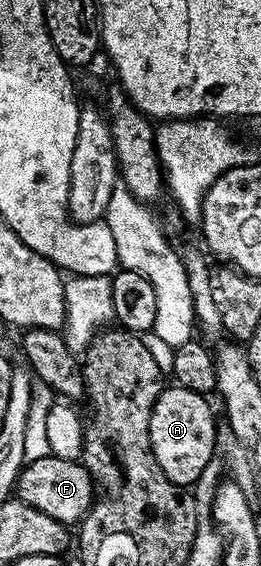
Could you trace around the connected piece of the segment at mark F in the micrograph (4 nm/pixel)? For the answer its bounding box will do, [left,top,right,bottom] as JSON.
[16,454,95,526]

